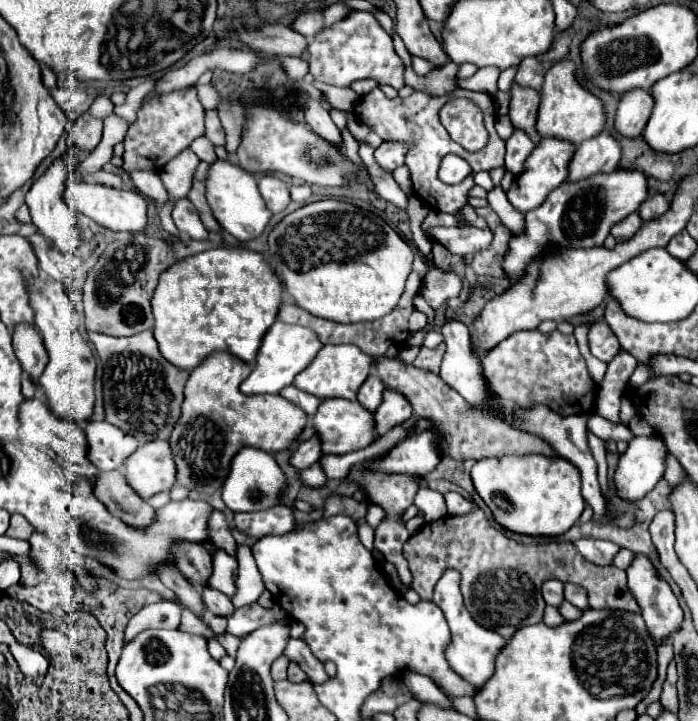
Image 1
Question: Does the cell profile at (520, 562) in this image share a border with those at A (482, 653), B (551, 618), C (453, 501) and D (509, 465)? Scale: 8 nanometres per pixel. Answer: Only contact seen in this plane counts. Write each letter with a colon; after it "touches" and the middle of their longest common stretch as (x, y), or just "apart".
A: touches (464, 602)
B: touches (543, 612)
C: touches (462, 514)
D: touches (501, 526)

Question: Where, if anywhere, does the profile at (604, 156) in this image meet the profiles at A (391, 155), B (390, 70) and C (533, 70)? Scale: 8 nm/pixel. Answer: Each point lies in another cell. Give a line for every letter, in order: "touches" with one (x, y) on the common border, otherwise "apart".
A: apart
B: apart
C: apart

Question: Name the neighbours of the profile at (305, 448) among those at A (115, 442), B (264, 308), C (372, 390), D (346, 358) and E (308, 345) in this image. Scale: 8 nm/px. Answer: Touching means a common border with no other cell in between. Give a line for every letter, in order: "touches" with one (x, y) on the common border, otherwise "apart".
A: apart
B: apart
C: apart
D: apart
E: apart

